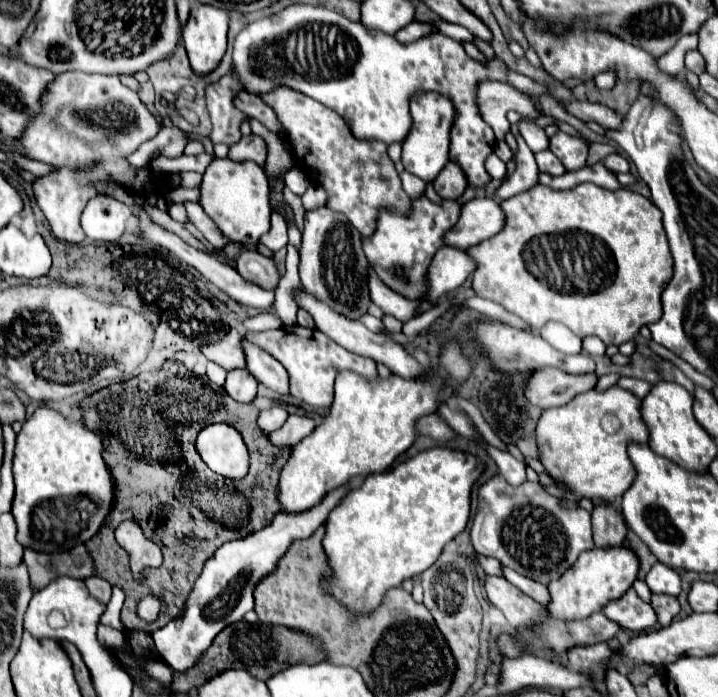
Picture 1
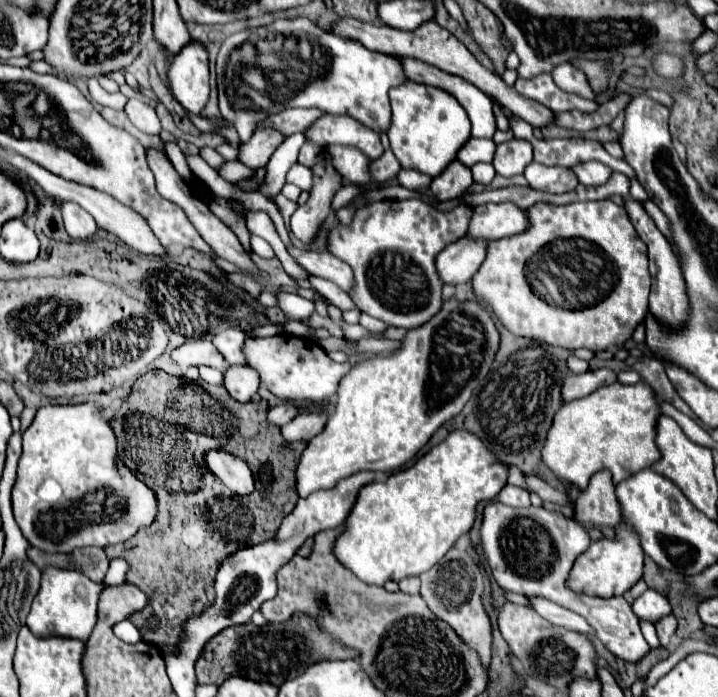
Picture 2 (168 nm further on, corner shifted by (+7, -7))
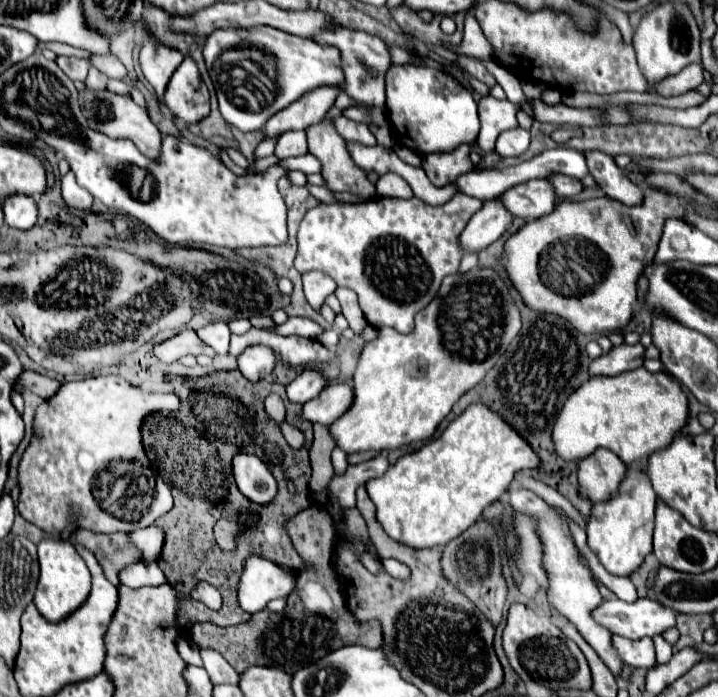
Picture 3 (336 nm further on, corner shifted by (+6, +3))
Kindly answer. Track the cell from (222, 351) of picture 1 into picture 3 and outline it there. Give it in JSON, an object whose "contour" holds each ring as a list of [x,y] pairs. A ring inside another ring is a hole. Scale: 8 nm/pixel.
{"contour":[[[185,329],[183,333],[159,343],[159,345],[155,345],[155,355],[165,363],[179,361],[185,355],[195,355],[197,357],[201,353],[205,353],[209,357],[215,357],[215,351],[209,345],[205,345],[195,331],[189,331],[189,329]]]}

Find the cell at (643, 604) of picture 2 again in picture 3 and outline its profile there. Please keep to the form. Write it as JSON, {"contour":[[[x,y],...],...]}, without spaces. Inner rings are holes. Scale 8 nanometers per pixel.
{"contour":[[[649,597],[633,603],[613,599],[593,609],[591,615],[601,627],[629,639],[641,639],[645,635],[653,637],[675,625],[675,611]]]}

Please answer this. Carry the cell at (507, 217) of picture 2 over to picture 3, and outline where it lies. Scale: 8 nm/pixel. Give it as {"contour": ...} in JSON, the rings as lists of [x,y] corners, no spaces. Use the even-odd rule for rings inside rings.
{"contour":[[[535,179],[535,181],[525,181],[521,185],[515,185],[507,189],[501,195],[503,207],[519,219],[539,219],[547,213],[551,213],[551,207],[555,205],[557,195],[551,189],[549,181],[545,179]]]}

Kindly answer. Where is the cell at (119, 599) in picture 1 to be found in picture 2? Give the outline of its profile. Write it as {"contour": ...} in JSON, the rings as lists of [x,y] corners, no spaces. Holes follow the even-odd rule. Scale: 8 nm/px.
{"contour":[[[116,557],[116,559],[110,561],[110,569],[106,573],[104,583],[108,583],[108,585],[120,585],[120,583],[126,581],[126,573],[128,573],[128,563],[124,559]]]}

